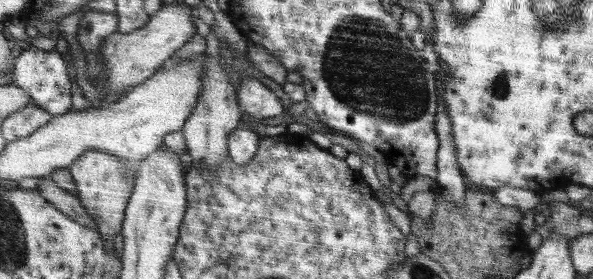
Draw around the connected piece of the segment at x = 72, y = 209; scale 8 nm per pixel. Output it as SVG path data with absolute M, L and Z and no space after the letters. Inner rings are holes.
M44 179L40 181L40 191L50 202L61 208L61 211L69 214L75 221L80 222L81 225L89 226L91 229L100 231L99 224L95 218L89 213L79 195L71 193L63 189L57 182L52 179Z

